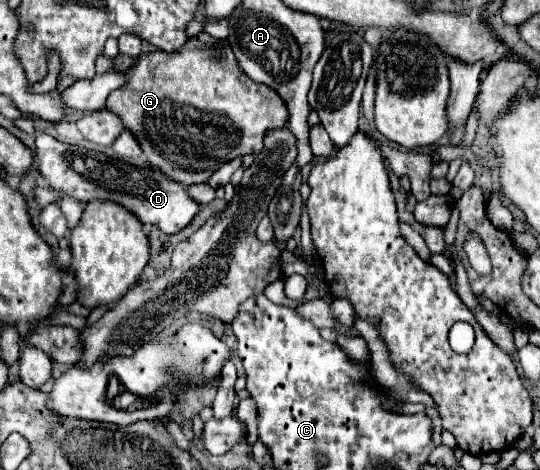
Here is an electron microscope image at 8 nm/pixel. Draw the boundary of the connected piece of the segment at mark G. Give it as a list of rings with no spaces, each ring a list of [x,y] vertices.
[[[207,32],[193,36],[179,52],[157,50],[141,54],[123,76],[125,84],[121,90],[127,90],[127,94],[109,94],[107,110],[115,112],[123,120],[125,130],[137,138],[147,164],[179,184],[207,182],[223,162],[243,154],[257,154],[263,148],[265,132],[285,124],[289,116],[287,106],[275,90],[253,82],[239,68],[227,40],[217,40]]]

